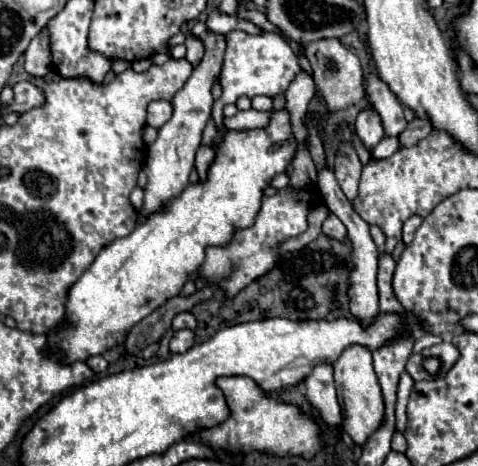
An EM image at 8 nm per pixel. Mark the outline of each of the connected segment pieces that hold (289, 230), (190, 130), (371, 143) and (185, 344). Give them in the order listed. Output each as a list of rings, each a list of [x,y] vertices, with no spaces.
[[[282,188],[276,196],[266,196],[262,200],[262,208],[256,216],[254,226],[244,228],[242,232],[236,232],[232,244],[222,248],[206,248],[206,260],[200,268],[200,278],[206,282],[216,282],[220,290],[224,290],[228,296],[234,296],[238,290],[242,290],[248,282],[260,278],[266,274],[276,258],[278,258],[278,244],[282,240],[288,240],[292,236],[302,234],[306,226],[306,214],[308,214],[308,190],[296,190]]]
[[[196,22],[194,28],[192,28],[192,34],[196,38],[200,38],[202,44],[204,44],[204,58],[194,68],[188,82],[176,92],[176,96],[172,100],[172,106],[174,106],[172,120],[168,120],[158,130],[156,142],[148,148],[148,156],[146,156],[146,164],[144,164],[148,184],[144,188],[142,216],[150,216],[152,212],[160,210],[160,206],[166,200],[178,196],[186,188],[190,170],[194,168],[194,154],[200,148],[202,130],[204,130],[206,122],[210,120],[210,112],[212,112],[212,104],[214,104],[212,86],[214,86],[214,82],[220,80],[220,72],[222,72],[222,64],[224,64],[226,36],[208,30],[208,26],[204,22]]]
[[[362,110],[356,118],[356,136],[362,140],[362,144],[366,146],[366,150],[372,150],[382,138],[384,138],[384,130],[382,130],[382,122],[376,110]]]
[[[184,328],[184,330],[178,330],[174,334],[174,338],[170,340],[170,350],[176,354],[176,352],[186,352],[188,348],[192,348],[196,342],[194,342],[194,332]]]

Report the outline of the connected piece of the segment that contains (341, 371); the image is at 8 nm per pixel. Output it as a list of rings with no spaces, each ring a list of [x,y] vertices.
[[[352,344],[352,348],[346,348],[340,354],[340,360],[336,360],[334,364],[334,380],[338,402],[342,408],[342,426],[356,444],[364,444],[366,438],[382,424],[384,416],[382,392],[372,368],[372,352],[368,352],[368,348],[360,348],[360,344]]]

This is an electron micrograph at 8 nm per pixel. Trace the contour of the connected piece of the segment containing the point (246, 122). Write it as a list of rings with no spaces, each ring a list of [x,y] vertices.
[[[246,110],[246,112],[238,112],[232,118],[224,118],[224,124],[228,130],[250,130],[250,128],[264,128],[268,120],[270,120],[270,112]]]

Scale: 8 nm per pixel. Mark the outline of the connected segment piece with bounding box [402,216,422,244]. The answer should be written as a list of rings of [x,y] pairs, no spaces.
[[[412,216],[412,218],[408,218],[406,222],[404,222],[404,244],[410,244],[412,242],[412,238],[414,238],[414,232],[418,230],[418,226],[422,224],[422,218],[420,216]]]

